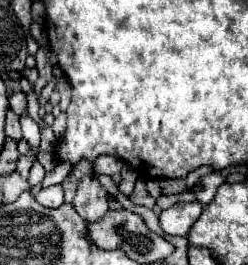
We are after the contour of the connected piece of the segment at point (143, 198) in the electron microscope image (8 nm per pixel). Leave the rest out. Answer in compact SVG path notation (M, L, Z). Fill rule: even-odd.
M136 180L136 188L134 192L128 196L136 206L146 206L146 208L152 208L156 202L154 198L146 192L146 182L144 180Z

